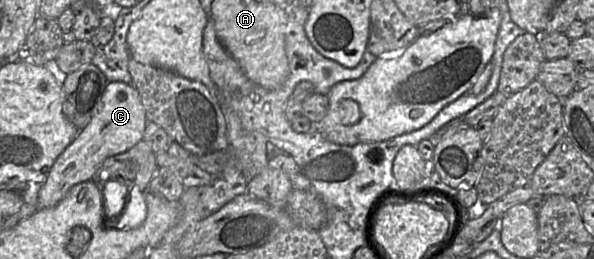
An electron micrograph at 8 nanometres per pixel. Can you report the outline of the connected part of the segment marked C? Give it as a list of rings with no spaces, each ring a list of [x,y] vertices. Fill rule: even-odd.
[[[120,81],[108,82],[99,110],[56,159],[45,182],[40,185],[37,208],[53,207],[67,195],[73,186],[93,180],[108,157],[126,152],[143,139],[147,122],[145,108],[136,87]]]

